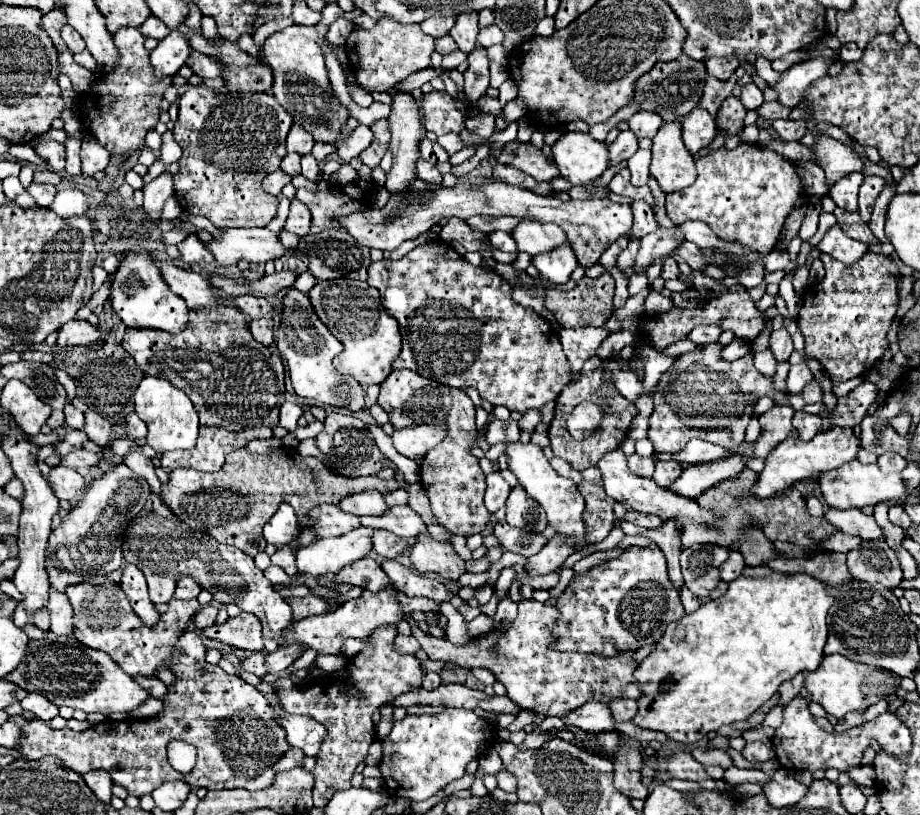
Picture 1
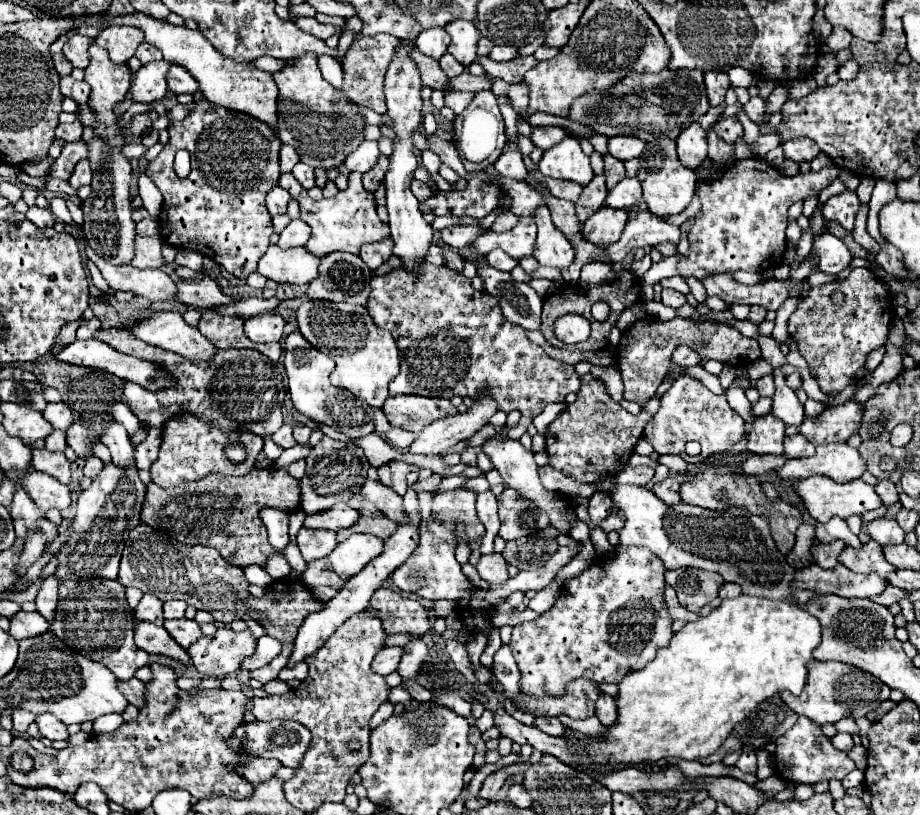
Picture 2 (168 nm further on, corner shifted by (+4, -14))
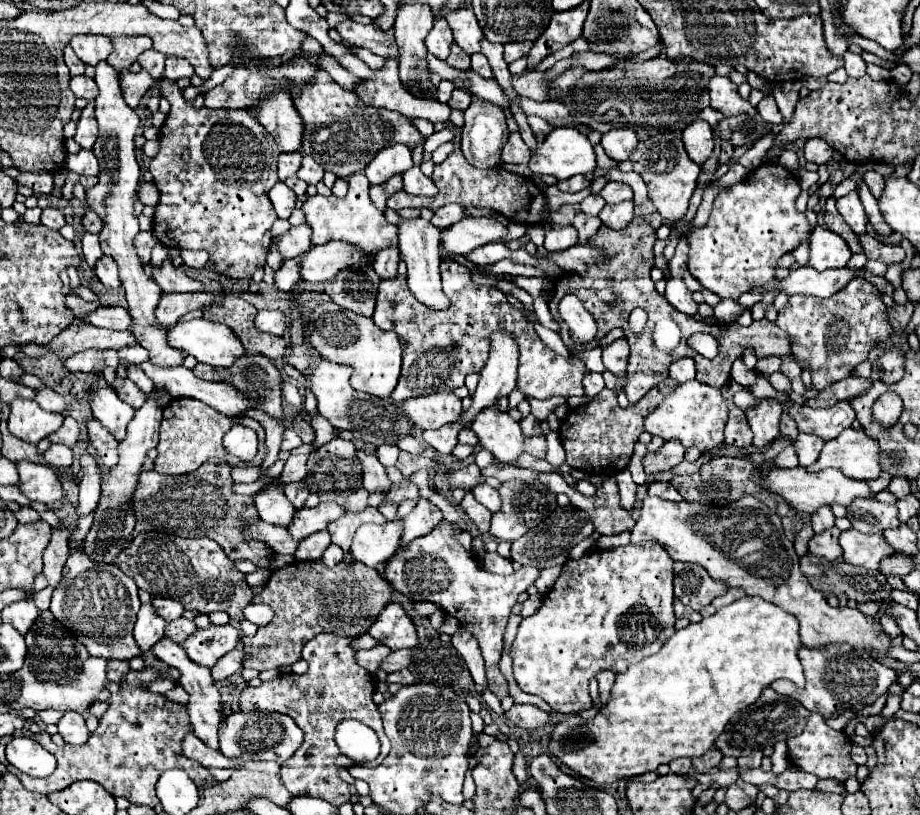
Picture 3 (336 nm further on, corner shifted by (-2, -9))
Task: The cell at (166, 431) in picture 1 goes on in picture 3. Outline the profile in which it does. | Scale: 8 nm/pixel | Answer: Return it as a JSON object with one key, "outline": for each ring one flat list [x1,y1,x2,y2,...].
{"outline":[[130,367,130,369,128,369,128,379,134,381,146,395,152,393,152,381,144,375,142,369,138,369,138,367]]}

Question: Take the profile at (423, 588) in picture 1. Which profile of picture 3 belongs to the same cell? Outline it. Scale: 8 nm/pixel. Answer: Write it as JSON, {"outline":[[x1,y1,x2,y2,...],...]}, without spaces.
{"outline":[[390,601,382,609,382,613,378,615,378,619,374,619,368,633,380,643,392,647,392,651,404,649,404,647,412,649,418,643,414,621,408,617,406,609,396,601]]}

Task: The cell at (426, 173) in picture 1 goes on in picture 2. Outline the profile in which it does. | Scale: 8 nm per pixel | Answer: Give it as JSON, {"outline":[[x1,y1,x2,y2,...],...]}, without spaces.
{"outline":[[412,180,412,192,420,202,424,202,424,200,428,200,432,196,432,190,424,182,418,182,418,180]]}

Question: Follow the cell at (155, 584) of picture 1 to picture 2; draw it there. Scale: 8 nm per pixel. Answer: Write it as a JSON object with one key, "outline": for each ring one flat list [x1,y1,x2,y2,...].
{"outline":[[144,594,140,604,134,608,134,618,138,622,154,622,154,624,160,624,164,622,164,616,162,616,162,602,152,596,152,594]]}

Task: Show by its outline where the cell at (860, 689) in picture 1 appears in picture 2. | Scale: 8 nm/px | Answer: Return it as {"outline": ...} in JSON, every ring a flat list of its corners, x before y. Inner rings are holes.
{"outline":[[812,660,808,662,808,680,806,680,806,686,802,690,800,696,794,696,792,692,788,690,782,690,780,692,780,698,800,716,806,716,810,718,812,722,816,722,818,726,824,726,824,724,834,724,838,722,840,718,846,718,846,716,866,716,870,710,874,710,880,702,888,700,890,696,890,688,886,684,882,684,880,680,876,680,872,674,866,674,850,664,844,664,844,662,818,662,818,660],[844,674,846,674,846,692,844,692],[852,674,856,674,856,696,852,696]]}

